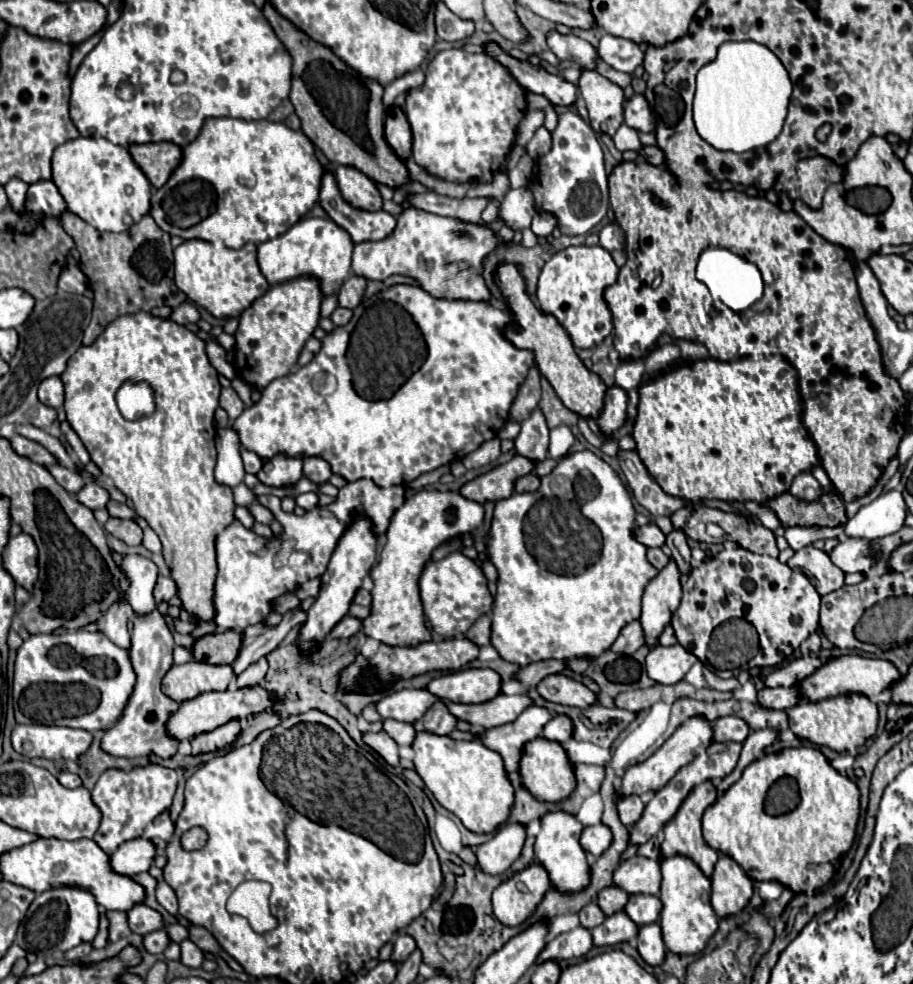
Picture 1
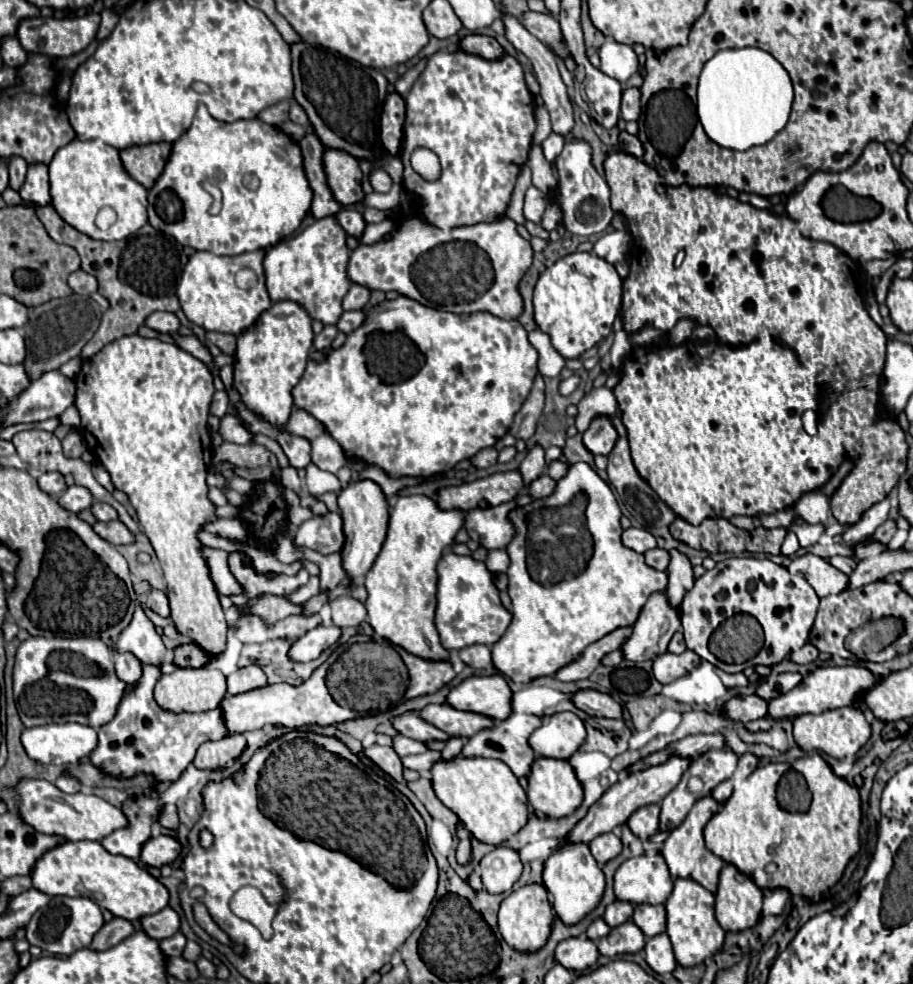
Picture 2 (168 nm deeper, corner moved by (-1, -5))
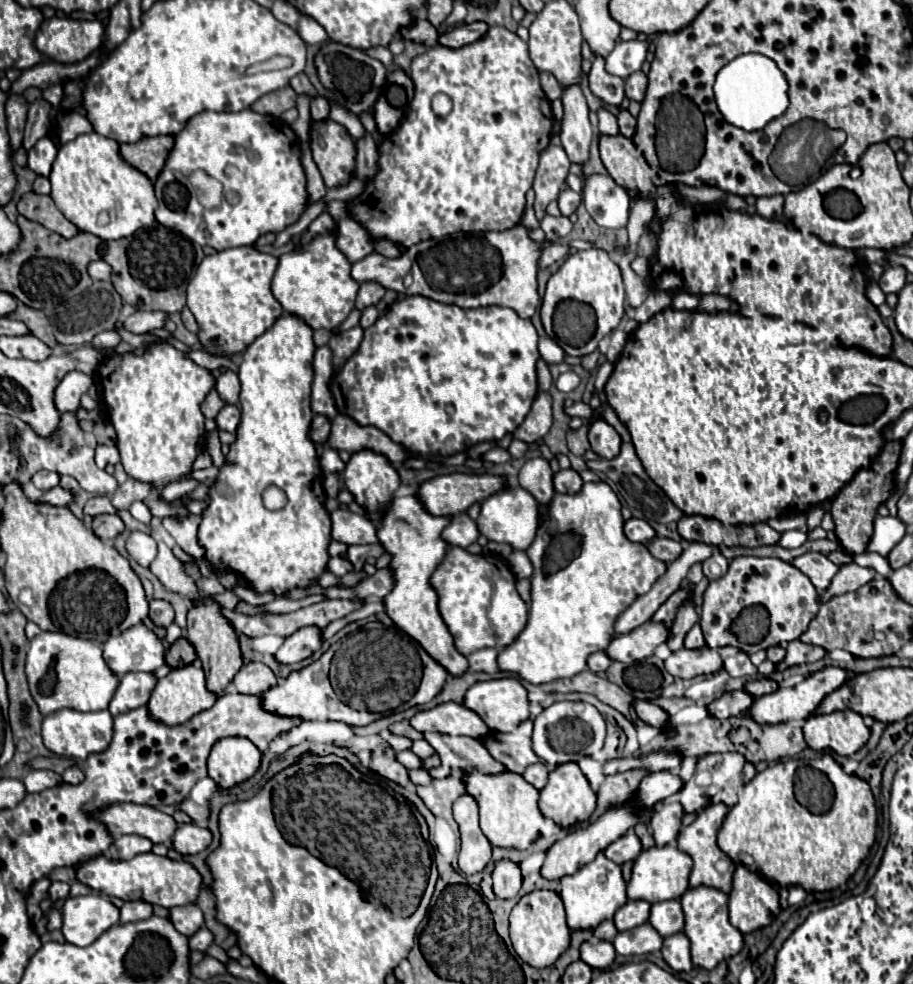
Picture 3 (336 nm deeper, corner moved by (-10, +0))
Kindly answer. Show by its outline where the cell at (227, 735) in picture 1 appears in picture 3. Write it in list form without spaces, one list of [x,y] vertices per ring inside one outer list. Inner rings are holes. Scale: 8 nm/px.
[[[222,738],[210,752],[208,776],[222,790],[228,790],[252,778],[260,768],[260,760],[260,750],[248,738]]]

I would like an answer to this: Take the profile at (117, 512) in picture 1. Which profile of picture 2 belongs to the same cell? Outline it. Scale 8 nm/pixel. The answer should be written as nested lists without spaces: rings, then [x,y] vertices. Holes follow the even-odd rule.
[[[95,501],[95,503],[91,505],[91,511],[93,511],[93,515],[95,515],[99,521],[113,521],[113,519],[119,517],[113,507],[109,507],[107,503],[101,503],[101,501]]]

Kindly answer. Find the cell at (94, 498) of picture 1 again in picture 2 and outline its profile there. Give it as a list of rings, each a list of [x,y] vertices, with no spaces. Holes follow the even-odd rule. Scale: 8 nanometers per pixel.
[[[71,485],[71,487],[59,497],[59,503],[61,503],[63,509],[73,511],[73,513],[79,513],[79,511],[89,509],[89,507],[93,505],[93,495],[89,495],[89,491],[85,491],[85,487]]]

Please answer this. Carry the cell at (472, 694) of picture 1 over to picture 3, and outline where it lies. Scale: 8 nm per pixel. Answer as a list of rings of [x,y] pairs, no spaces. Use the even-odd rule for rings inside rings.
[[[514,678],[476,682],[466,692],[464,706],[476,712],[490,732],[510,732],[530,718],[526,688]]]

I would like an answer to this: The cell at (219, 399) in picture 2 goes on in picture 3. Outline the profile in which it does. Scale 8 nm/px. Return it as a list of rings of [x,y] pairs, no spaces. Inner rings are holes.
[[[210,390],[210,394],[202,402],[202,414],[204,414],[204,418],[214,418],[224,404],[226,402],[218,396],[218,392],[216,390]]]

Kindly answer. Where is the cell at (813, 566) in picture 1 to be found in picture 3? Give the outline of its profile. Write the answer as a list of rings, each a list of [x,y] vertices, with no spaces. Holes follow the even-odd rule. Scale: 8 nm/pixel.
[[[806,552],[802,556],[798,556],[794,562],[792,562],[798,570],[802,570],[810,582],[814,584],[814,588],[818,592],[826,590],[830,580],[834,578],[834,574],[838,572],[838,566],[832,564],[824,554],[820,552]]]

